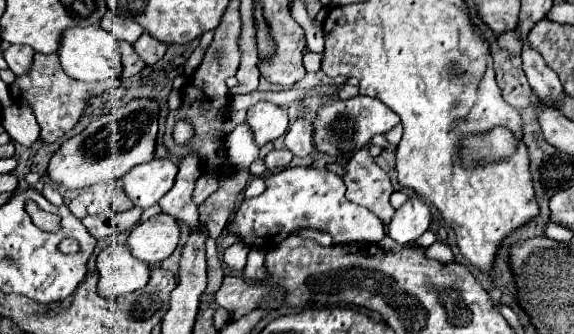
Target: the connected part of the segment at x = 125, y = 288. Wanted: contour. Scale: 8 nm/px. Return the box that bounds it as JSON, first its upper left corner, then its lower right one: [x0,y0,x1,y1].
[97,241,151,299]

